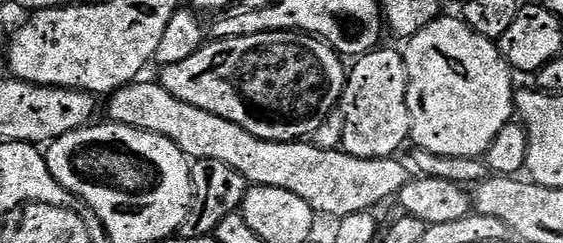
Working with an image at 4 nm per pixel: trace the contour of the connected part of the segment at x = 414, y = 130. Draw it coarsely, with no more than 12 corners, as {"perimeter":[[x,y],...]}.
{"perimeter":[[439,17],[405,42],[410,137],[481,158],[515,116],[495,42]]}

